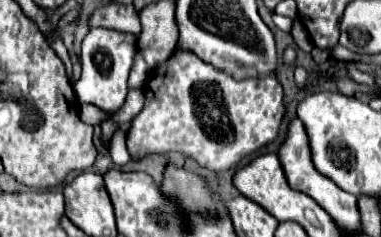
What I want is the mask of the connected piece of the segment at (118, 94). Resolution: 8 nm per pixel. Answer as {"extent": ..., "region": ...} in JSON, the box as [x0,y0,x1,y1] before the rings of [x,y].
{"extent":[73,28,137,112],"region":[[[91,28],[81,44],[81,78],[73,84],[79,102],[91,102],[105,112],[115,112],[127,96],[127,76],[135,62],[137,36],[111,28]]]}

